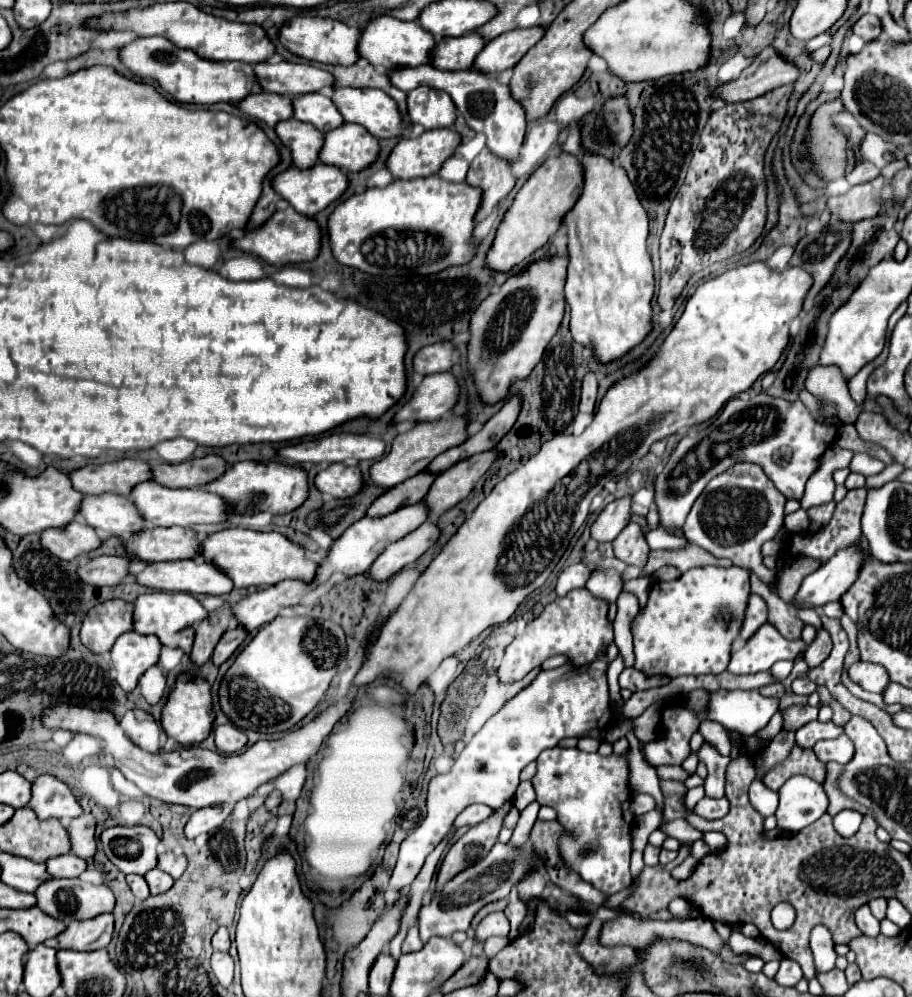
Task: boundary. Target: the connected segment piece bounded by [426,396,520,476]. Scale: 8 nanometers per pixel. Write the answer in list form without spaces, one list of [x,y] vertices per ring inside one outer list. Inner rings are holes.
[[[512,396],[498,414],[494,414],[478,434],[474,434],[472,438],[468,438],[466,442],[462,442],[456,448],[446,450],[444,454],[440,454],[438,458],[434,458],[434,462],[426,468],[430,474],[442,474],[444,470],[448,470],[450,466],[454,466],[456,462],[462,462],[466,458],[470,458],[476,452],[488,452],[492,448],[496,448],[496,444],[500,442],[500,438],[514,426],[516,418],[520,412],[520,398]]]

